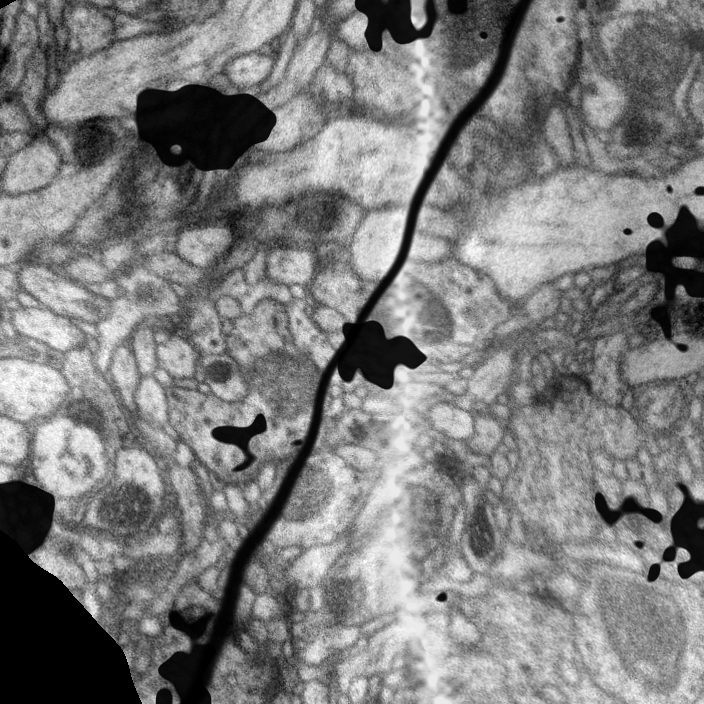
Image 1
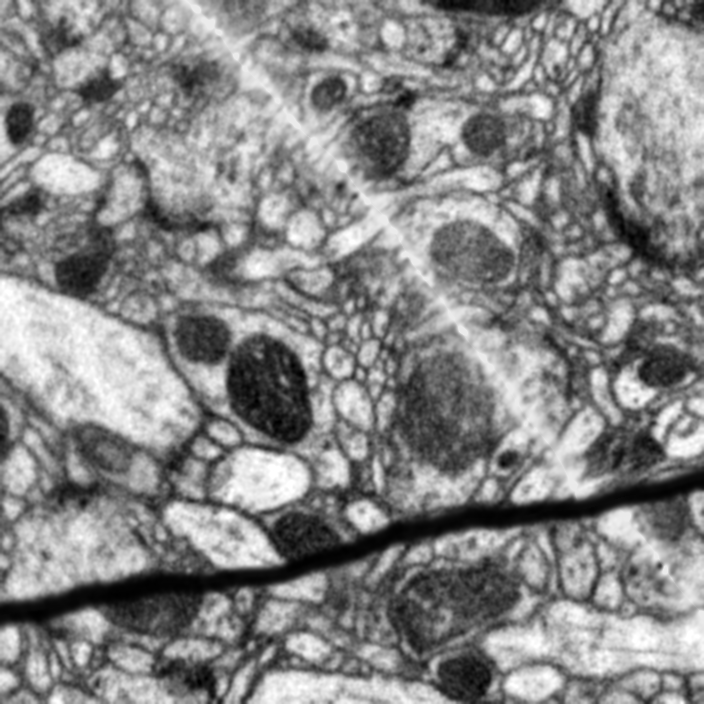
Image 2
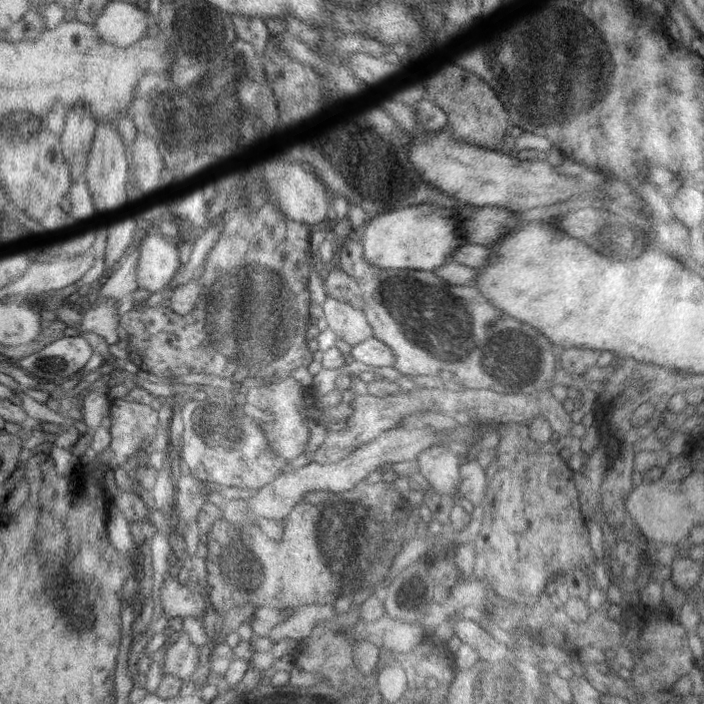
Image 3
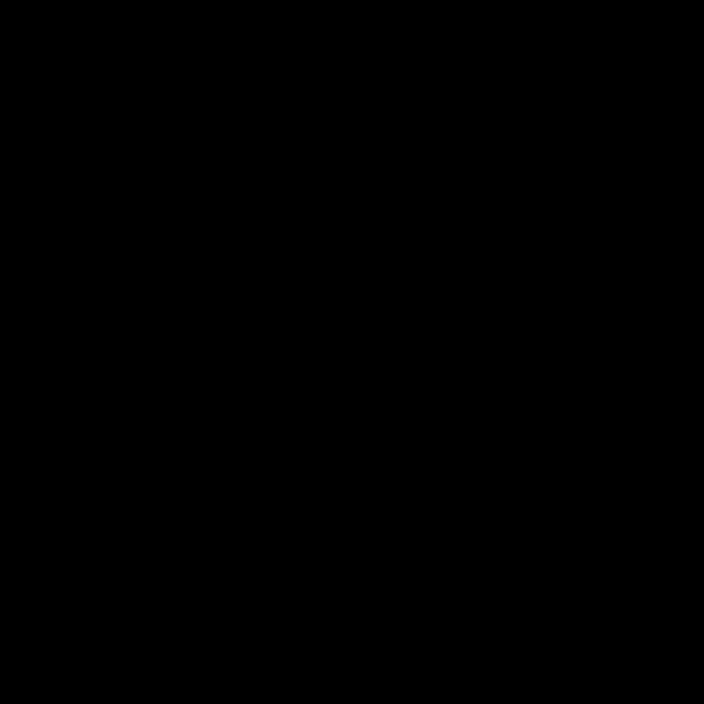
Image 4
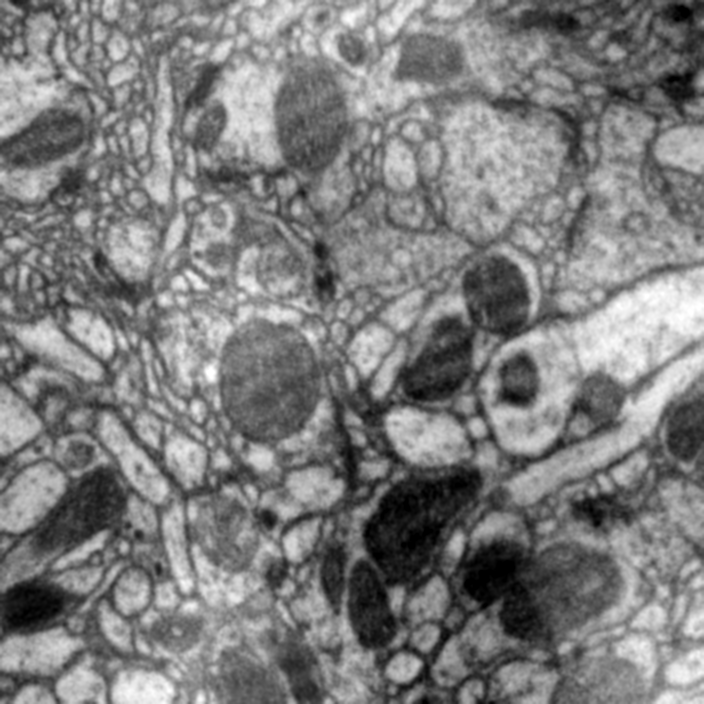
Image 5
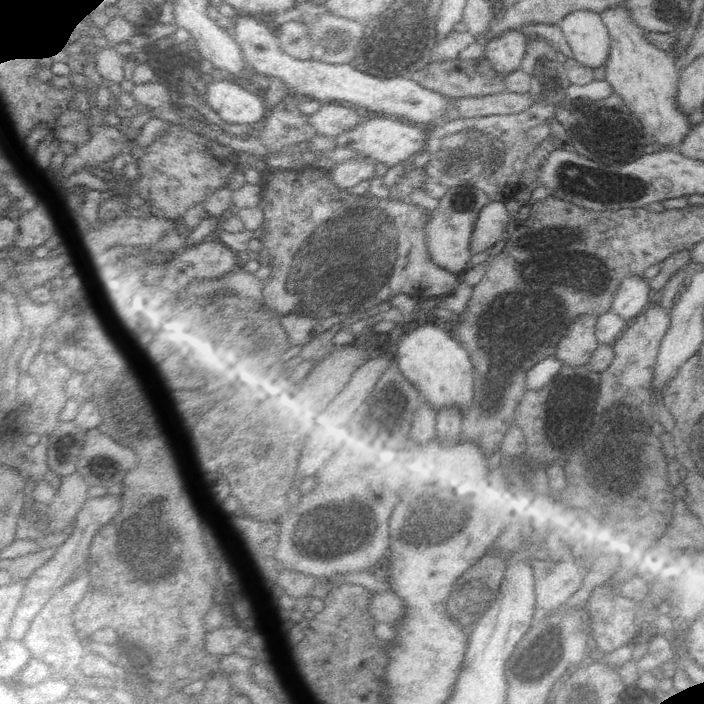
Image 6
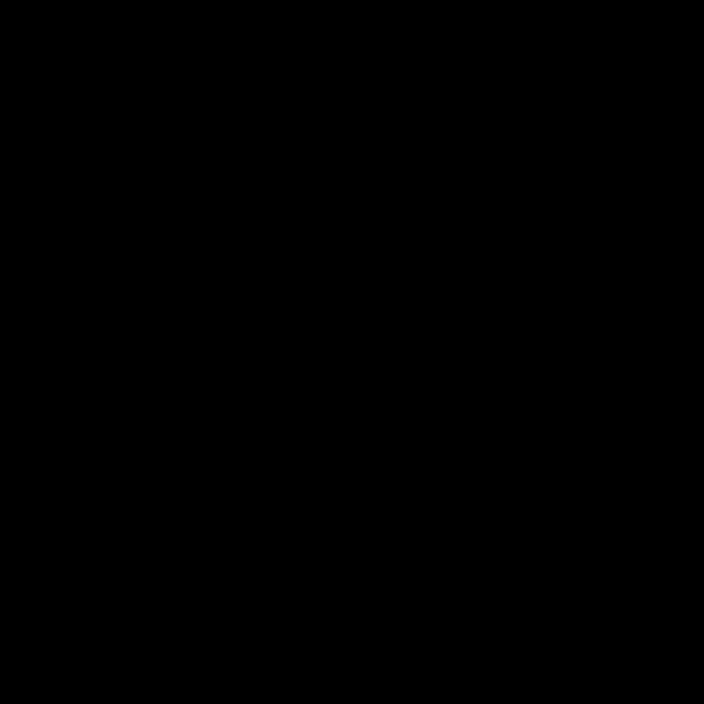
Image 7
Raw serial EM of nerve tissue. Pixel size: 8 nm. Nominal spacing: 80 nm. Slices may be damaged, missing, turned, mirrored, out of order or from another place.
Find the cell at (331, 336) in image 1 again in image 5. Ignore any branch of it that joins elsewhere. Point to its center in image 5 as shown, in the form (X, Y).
(366, 346)

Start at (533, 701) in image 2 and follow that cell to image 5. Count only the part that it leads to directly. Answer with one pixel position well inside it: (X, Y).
(135, 691)

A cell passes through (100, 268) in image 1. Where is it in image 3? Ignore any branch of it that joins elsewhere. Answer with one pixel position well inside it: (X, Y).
(145, 165)

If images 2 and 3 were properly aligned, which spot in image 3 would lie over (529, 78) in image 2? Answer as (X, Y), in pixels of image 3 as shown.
(215, 632)

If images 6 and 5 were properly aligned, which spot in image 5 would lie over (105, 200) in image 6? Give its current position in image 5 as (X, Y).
(130, 192)

